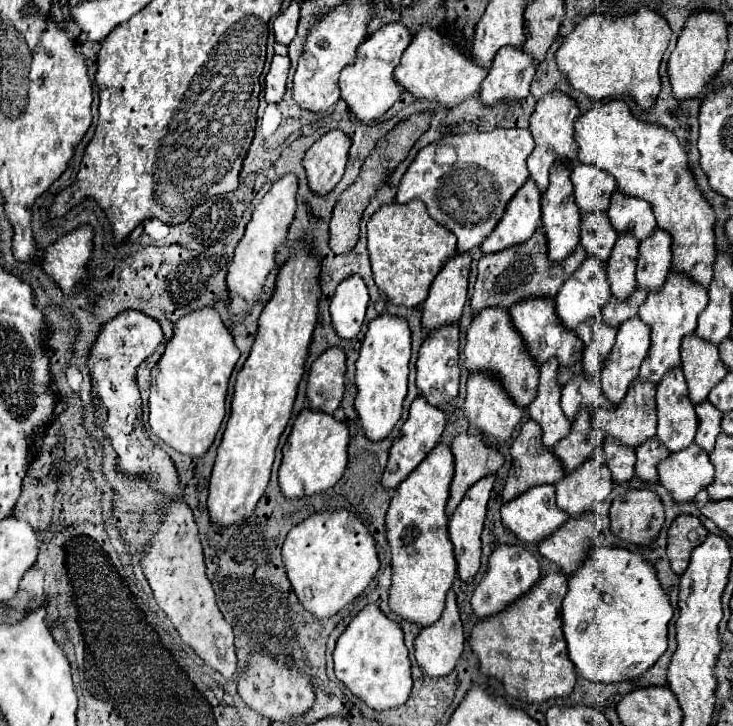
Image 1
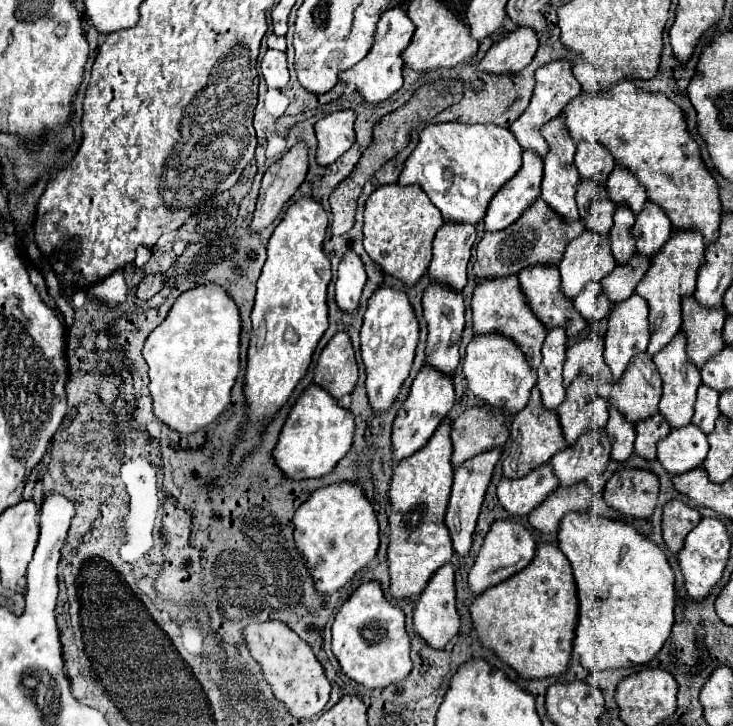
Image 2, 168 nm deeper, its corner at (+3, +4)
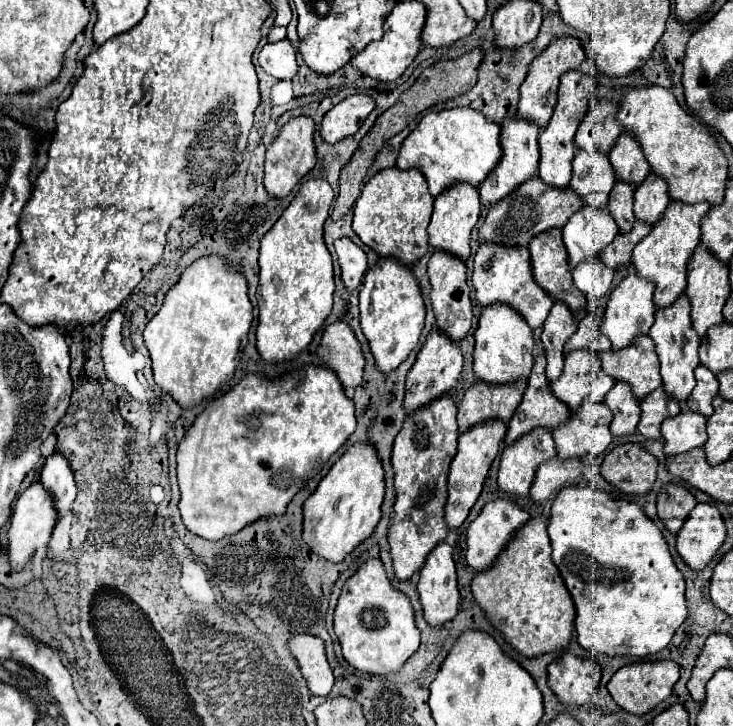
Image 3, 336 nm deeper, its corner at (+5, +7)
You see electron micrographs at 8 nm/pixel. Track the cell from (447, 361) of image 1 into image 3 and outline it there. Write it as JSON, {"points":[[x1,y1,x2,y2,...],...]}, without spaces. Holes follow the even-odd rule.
{"points":[[435,250,429,260,429,282,431,282,431,302,437,318,437,328,453,340,461,340,467,330,471,328,473,320,473,306,469,298,469,284,467,284,467,268,461,258,449,258,449,254,441,254]]}

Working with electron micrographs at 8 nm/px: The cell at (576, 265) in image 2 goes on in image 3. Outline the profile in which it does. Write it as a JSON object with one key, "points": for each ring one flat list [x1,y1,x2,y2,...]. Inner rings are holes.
{"points":[[581,206,573,218,563,226,563,242,569,252,569,264,577,266,593,254,601,254,607,244,617,236,617,224,609,210,593,210]]}

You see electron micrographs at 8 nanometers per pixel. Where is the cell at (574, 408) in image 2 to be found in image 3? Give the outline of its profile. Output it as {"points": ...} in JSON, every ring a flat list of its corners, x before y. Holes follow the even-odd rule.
{"points":[[581,348,565,354,563,372,557,382,551,384,551,390,571,408,571,412,577,412,589,396,601,402,613,384,613,378,601,370,599,356,593,350]]}

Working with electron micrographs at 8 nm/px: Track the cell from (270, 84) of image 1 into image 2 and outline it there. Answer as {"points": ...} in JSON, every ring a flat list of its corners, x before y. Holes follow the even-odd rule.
{"points":[[269,49,261,61,261,73,269,89,283,89,289,83,287,55,275,49]]}

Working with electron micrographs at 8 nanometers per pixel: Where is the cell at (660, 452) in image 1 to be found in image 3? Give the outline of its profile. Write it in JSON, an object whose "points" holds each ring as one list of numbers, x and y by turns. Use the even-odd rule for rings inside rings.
{"points":[[657,388,641,400,641,420,637,430,649,440,657,440,661,436,661,422,679,412,679,402,675,398,669,398,669,394,665,394,663,388]]}

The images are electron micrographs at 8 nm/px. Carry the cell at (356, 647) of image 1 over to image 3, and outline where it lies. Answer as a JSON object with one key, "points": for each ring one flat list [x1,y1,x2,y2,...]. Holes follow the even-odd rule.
{"points":[[379,558,363,562,359,570,343,584,343,592,335,608,335,634,341,642,345,660,361,672,397,672,419,648,419,628,415,626,409,596,391,586]]}

